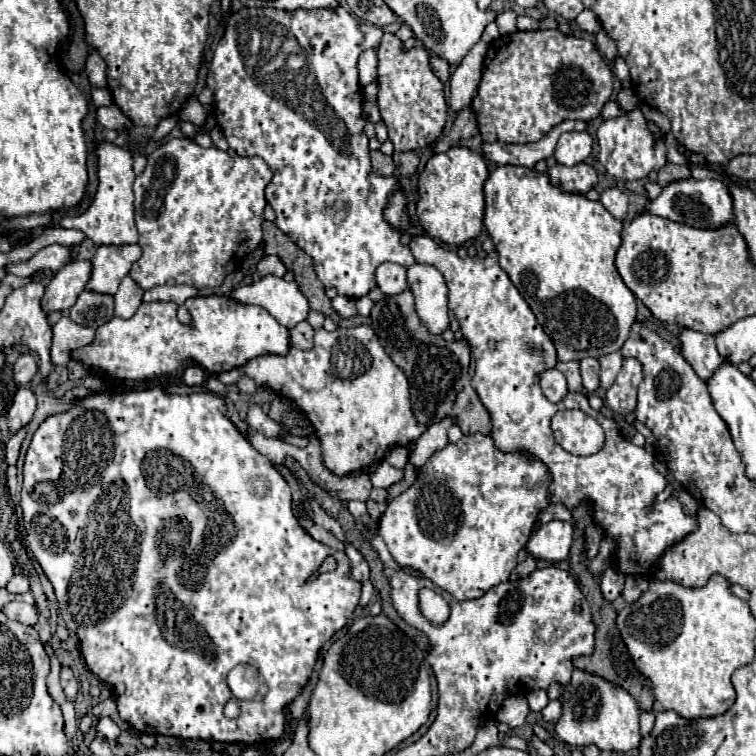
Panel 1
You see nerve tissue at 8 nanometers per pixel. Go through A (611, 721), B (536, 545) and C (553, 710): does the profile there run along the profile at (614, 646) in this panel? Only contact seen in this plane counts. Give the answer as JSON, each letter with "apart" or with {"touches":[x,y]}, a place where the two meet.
{"A":{"touches":[611,683]},"B":{"touches":[572,540]},"C":"apart"}

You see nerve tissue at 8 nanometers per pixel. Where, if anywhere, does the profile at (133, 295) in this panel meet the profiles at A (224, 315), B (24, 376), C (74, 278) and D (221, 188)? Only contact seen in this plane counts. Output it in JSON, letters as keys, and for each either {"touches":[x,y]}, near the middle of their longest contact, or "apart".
{"A":{"touches":[131,316]},"B":"apart","C":"apart","D":{"touches":[135,282]}}

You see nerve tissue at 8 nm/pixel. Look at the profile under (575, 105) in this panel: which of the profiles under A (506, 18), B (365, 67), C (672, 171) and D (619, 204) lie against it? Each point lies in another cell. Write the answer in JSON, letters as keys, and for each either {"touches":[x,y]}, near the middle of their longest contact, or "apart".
{"A":{"touches":[509,33]},"B":"apart","C":"apart","D":"apart"}

